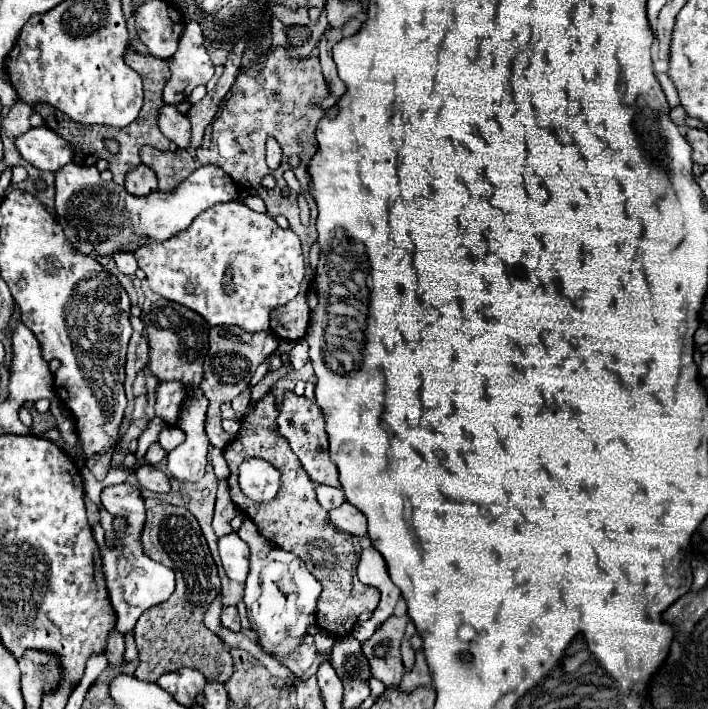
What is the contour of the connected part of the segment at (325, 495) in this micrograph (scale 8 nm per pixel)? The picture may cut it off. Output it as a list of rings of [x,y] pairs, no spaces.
[[[318,484],[318,486],[316,486],[316,494],[318,494],[318,502],[322,504],[324,510],[338,508],[338,506],[342,506],[342,504],[346,502],[342,488],[332,488],[332,486]]]

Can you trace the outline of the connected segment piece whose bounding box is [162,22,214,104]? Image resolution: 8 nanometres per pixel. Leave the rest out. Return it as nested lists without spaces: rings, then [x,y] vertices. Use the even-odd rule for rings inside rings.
[[[188,22],[184,26],[178,50],[168,60],[168,66],[172,76],[162,92],[166,104],[180,104],[188,100],[196,86],[206,84],[212,78],[214,64],[206,54],[202,28],[196,22]]]

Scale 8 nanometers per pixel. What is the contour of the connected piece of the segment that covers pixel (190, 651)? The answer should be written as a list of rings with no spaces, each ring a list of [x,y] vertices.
[[[148,498],[146,510],[148,518],[142,532],[144,552],[148,552],[152,560],[174,570],[176,590],[164,604],[144,612],[136,624],[134,638],[140,652],[136,678],[142,682],[156,682],[160,674],[188,666],[200,670],[210,682],[226,682],[232,676],[232,656],[224,648],[224,642],[202,622],[208,604],[222,588],[198,520],[184,506],[174,506],[160,498]]]

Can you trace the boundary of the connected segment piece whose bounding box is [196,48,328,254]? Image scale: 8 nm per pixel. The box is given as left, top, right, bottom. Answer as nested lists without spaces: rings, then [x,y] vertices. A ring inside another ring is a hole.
[[[270,48],[264,56],[250,62],[248,68],[242,66],[242,70],[236,76],[236,84],[232,84],[230,92],[224,96],[222,104],[216,110],[214,122],[206,128],[202,144],[196,148],[196,160],[206,164],[220,166],[236,184],[240,192],[240,200],[246,196],[260,196],[268,206],[268,216],[286,216],[290,230],[294,230],[302,240],[304,254],[310,252],[312,244],[317,241],[318,232],[316,221],[318,210],[316,204],[306,188],[308,184],[308,158],[316,154],[316,124],[324,116],[324,110],[318,106],[312,106],[314,102],[320,102],[328,96],[328,86],[322,78],[320,60],[316,56],[294,60],[290,58],[286,48]],[[268,138],[274,138],[282,148],[282,164],[278,170],[270,170],[264,160],[264,144]],[[292,154],[300,156],[298,167],[288,166],[288,158]],[[291,169],[302,184],[302,194],[306,196],[306,202],[310,206],[310,224],[304,226],[300,222],[300,208],[298,208],[298,194],[290,194],[288,198],[282,198],[280,190],[286,188],[286,180],[282,178],[284,170]],[[272,174],[276,178],[276,188],[264,190],[260,186],[260,180]]]

